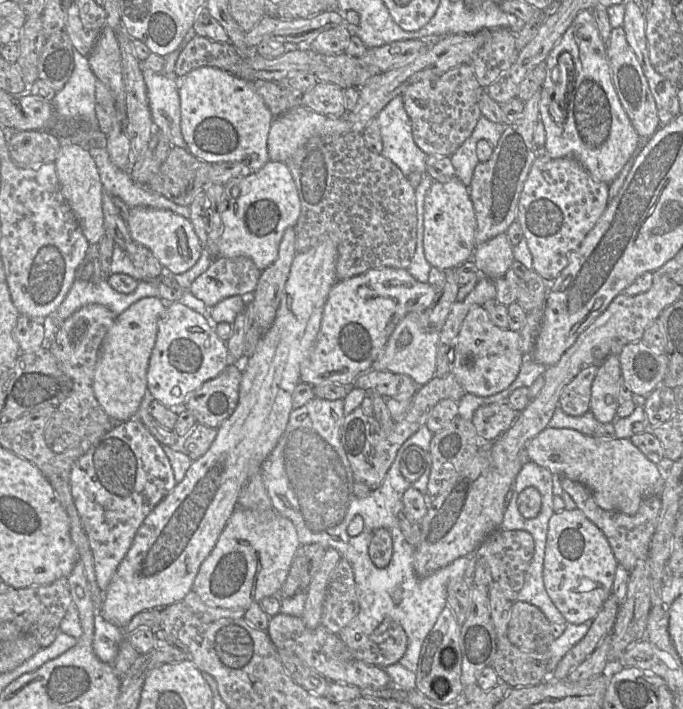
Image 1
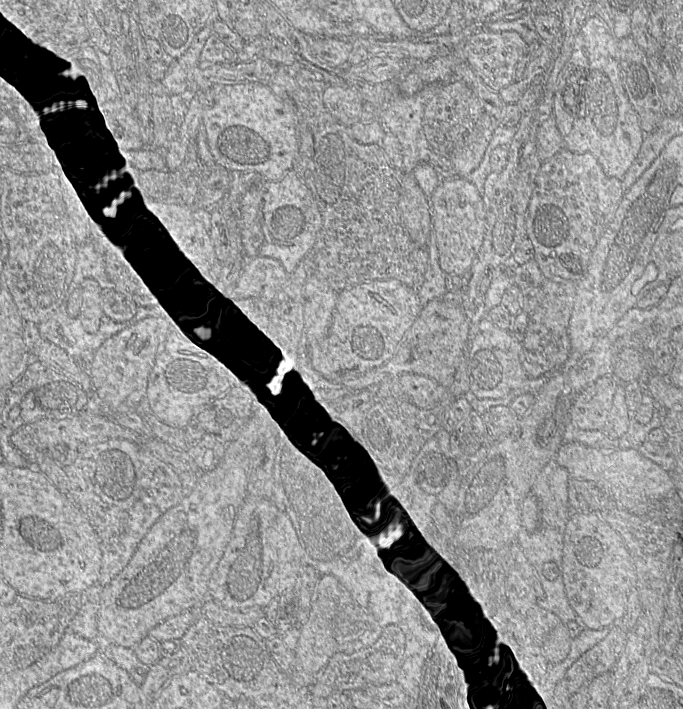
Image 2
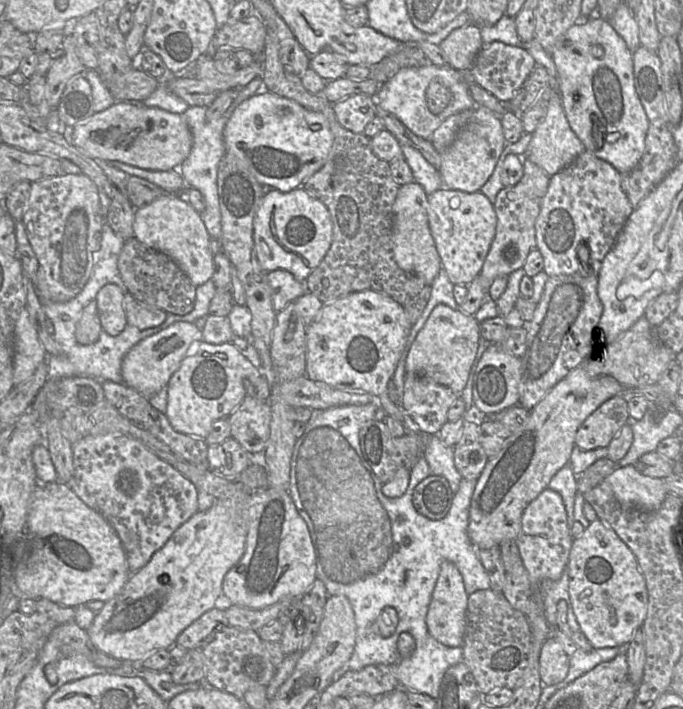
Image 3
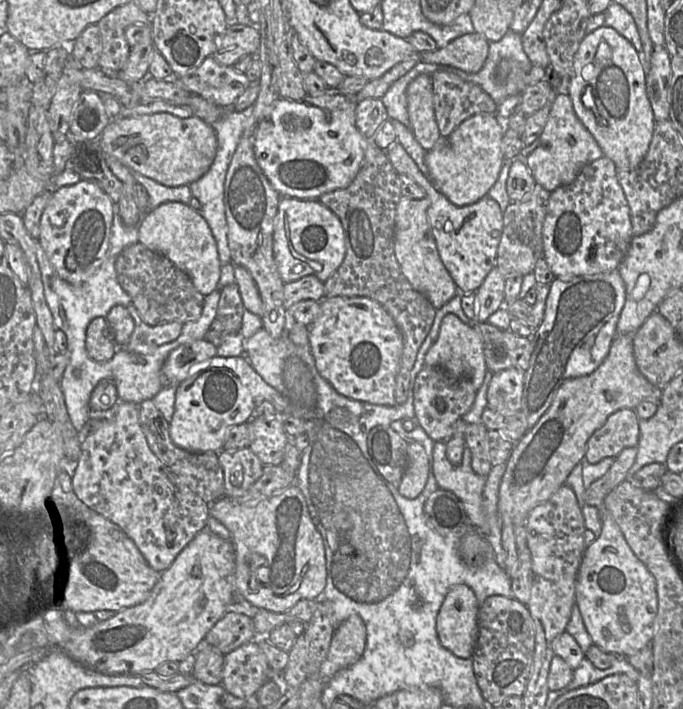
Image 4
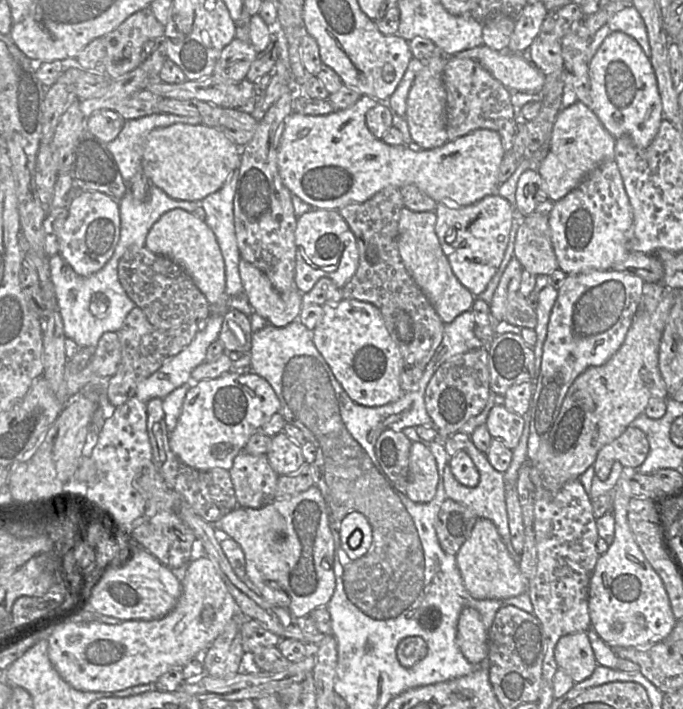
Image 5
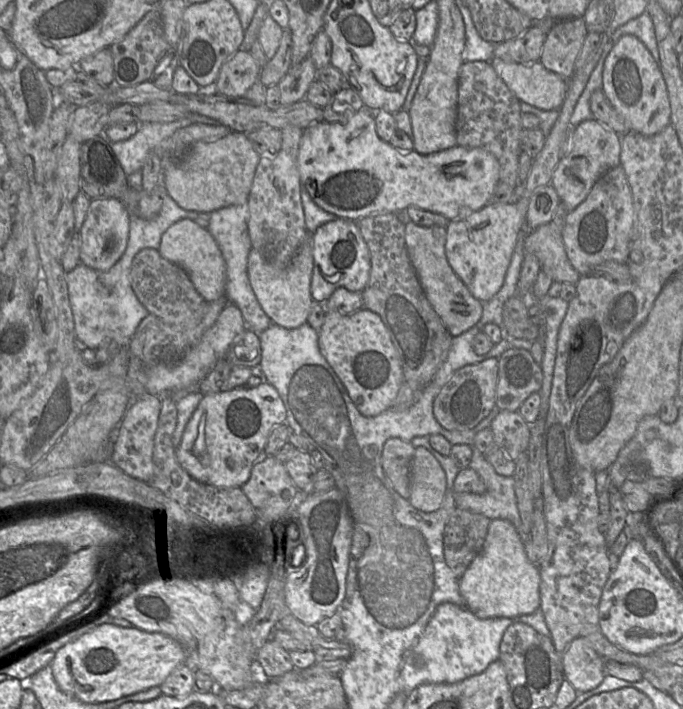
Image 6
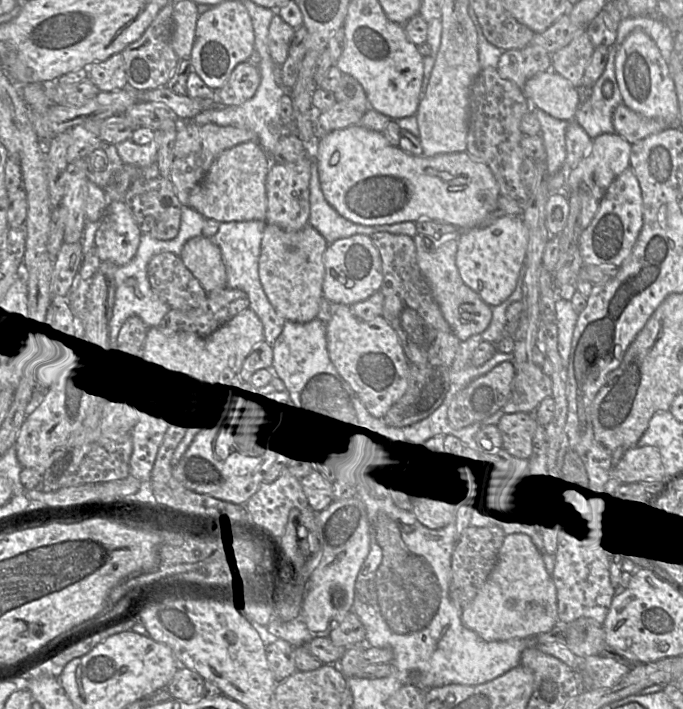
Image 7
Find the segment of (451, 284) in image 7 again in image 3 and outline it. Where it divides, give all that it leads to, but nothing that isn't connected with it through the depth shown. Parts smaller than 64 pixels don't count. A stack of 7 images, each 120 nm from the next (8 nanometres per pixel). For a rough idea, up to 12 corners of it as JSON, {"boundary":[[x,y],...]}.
{"boundary":[[413,181],[393,204],[401,269],[431,286],[442,263],[430,231],[428,195]]}

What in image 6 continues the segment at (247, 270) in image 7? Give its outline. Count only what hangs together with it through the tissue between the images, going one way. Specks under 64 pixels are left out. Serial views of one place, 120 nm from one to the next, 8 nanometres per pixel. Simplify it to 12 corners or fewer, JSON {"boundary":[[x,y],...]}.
{"boundary":[[247,203],[212,211],[226,266],[225,295],[249,329],[273,323],[249,282]]}

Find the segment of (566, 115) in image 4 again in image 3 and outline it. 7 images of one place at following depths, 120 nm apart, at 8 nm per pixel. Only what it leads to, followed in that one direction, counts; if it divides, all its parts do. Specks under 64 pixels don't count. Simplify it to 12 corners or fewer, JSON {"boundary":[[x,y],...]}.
{"boundary":[[555,91],[525,157],[551,177],[585,151]]}

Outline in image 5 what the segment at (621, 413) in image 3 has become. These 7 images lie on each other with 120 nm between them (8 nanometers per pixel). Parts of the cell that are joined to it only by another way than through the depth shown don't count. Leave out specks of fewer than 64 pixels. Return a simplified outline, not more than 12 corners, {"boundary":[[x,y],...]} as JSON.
{"boundary":[[630,425],[599,450],[593,467],[606,480],[615,462],[637,470],[648,453],[646,434]]}

